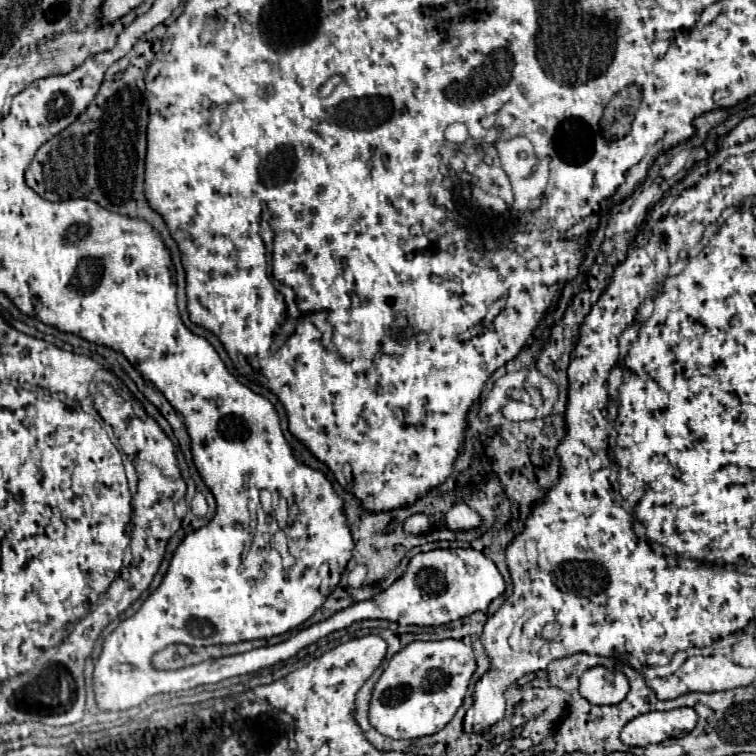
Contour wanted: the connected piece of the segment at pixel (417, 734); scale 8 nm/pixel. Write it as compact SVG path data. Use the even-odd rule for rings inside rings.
M461 640L411 642L391 658L389 666L377 680L369 704L369 724L373 724L383 736L395 740L411 740L439 732L463 704L473 672L473 650ZM425 676L427 690L423 688Z

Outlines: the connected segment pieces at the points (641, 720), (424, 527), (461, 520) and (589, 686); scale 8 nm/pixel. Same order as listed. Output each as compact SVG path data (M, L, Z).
M675 708L667 712L647 712L631 722L621 732L621 740L627 746L649 746L661 744L669 738L681 738L689 734L697 724L693 708Z
M413 514L405 520L405 530L411 532L411 534L425 534L429 530L429 524L431 524L431 518L425 516L425 514Z
M455 502L443 516L443 520L451 530L469 530L481 524L479 514L473 512L465 502Z
M595 666L589 668L581 678L579 678L579 694L597 706L603 704L619 704L629 692L629 682L623 672L605 668L605 666Z

